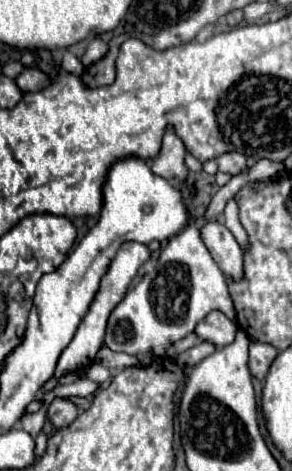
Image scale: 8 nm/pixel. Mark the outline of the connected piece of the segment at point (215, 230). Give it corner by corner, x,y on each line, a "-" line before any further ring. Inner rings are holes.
207,221
201,227
201,239
225,277
239,279
243,273
243,251
233,233
221,221

